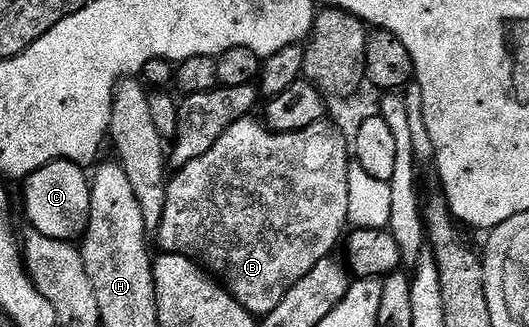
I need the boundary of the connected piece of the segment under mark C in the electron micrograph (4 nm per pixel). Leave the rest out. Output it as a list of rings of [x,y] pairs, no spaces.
[[[52,161],[24,178],[25,213],[32,232],[70,243],[84,238],[91,215],[91,177],[73,161]]]

